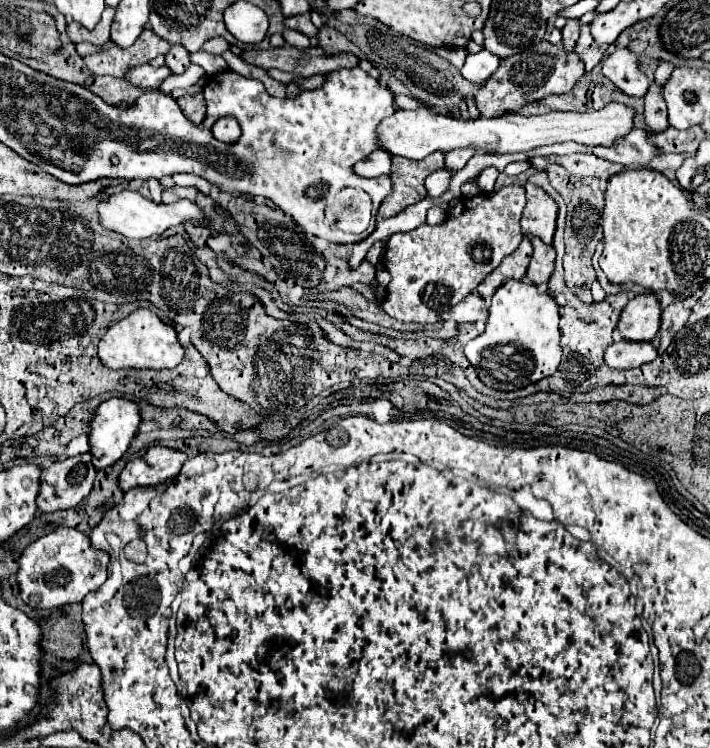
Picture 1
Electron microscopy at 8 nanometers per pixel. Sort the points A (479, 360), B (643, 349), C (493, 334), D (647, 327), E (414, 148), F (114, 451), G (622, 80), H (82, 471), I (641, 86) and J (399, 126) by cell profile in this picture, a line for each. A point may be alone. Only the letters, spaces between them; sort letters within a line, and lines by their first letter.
A C
B
D
E J
F
G I
H

